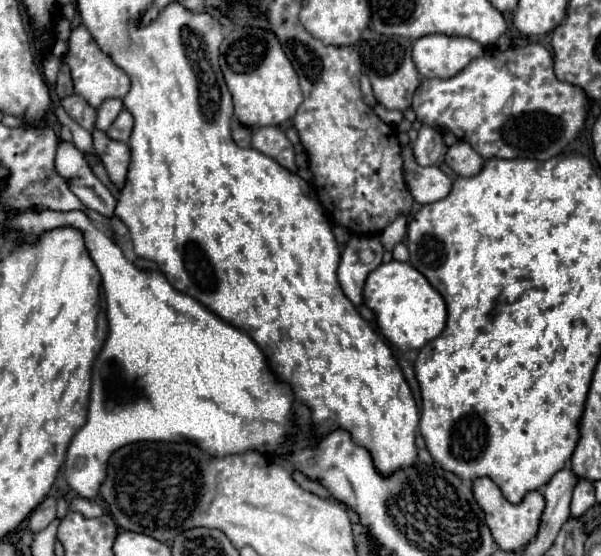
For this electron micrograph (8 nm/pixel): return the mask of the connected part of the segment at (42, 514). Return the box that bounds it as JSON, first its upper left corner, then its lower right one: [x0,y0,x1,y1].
[28,497,56,533]

